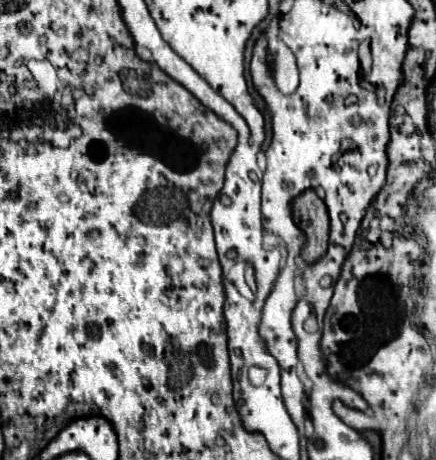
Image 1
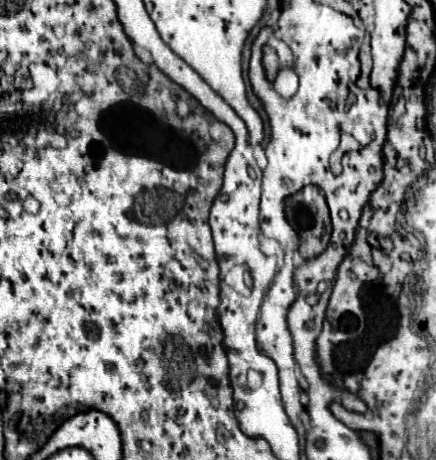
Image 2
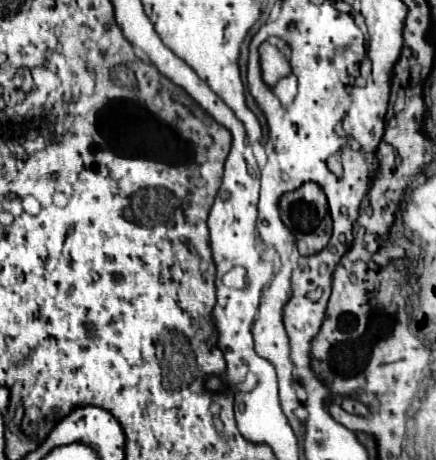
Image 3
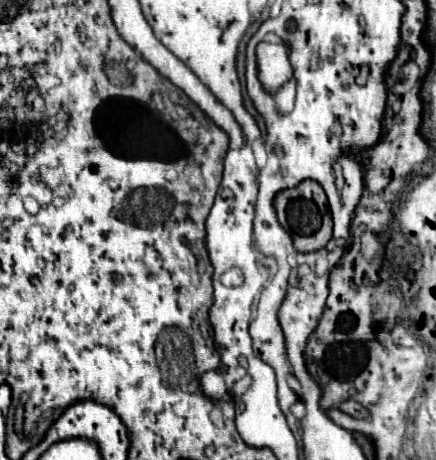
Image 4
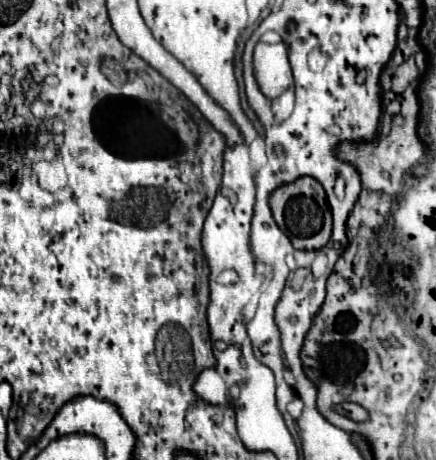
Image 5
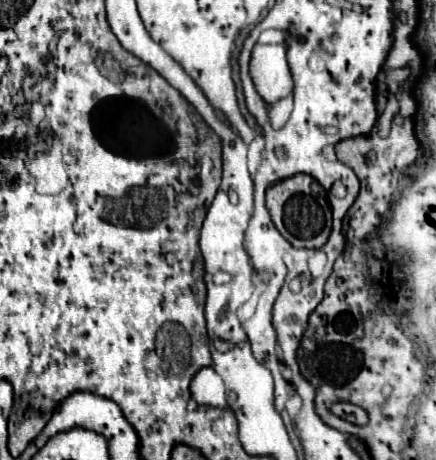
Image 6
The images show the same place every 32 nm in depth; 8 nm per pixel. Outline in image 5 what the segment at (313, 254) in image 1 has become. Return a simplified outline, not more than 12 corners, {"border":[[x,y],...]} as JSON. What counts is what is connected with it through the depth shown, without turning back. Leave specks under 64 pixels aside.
{"border":[[314,178],[270,196],[274,220],[298,250],[324,248],[332,212]]}

